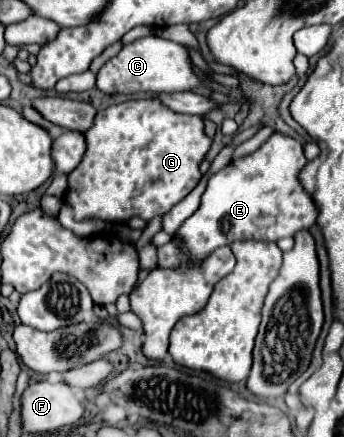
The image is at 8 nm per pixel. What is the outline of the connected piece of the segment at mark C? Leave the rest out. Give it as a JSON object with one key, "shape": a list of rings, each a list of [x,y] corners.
{"shape":[[[155,35],[141,37],[129,45],[123,45],[119,55],[111,57],[97,73],[97,89],[103,93],[159,93],[159,91],[195,91],[207,87],[201,83],[201,77],[193,71],[193,61],[187,49],[169,39]]]}

